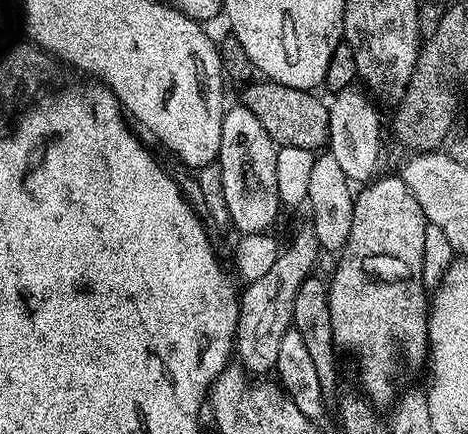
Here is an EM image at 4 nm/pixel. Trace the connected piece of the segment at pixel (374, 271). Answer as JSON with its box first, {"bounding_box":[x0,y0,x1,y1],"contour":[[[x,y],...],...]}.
{"bounding_box":[328,174,430,409],"contour":[[[399,174],[380,178],[373,178],[355,192],[350,237],[339,252],[336,272],[328,283],[328,304],[337,348],[345,347],[356,358],[359,390],[377,408],[388,409],[395,404],[402,387],[399,379],[403,359],[420,363],[430,355],[430,295],[423,279],[428,220]]]}

